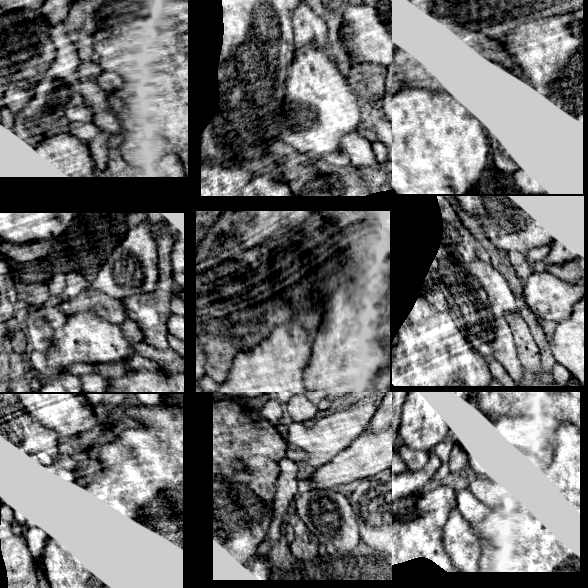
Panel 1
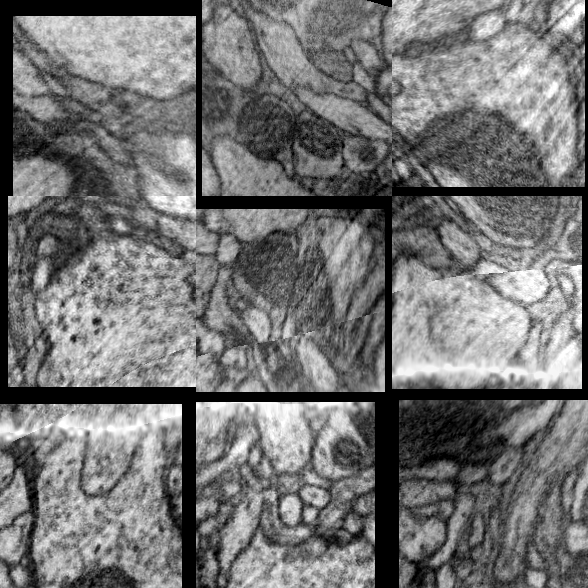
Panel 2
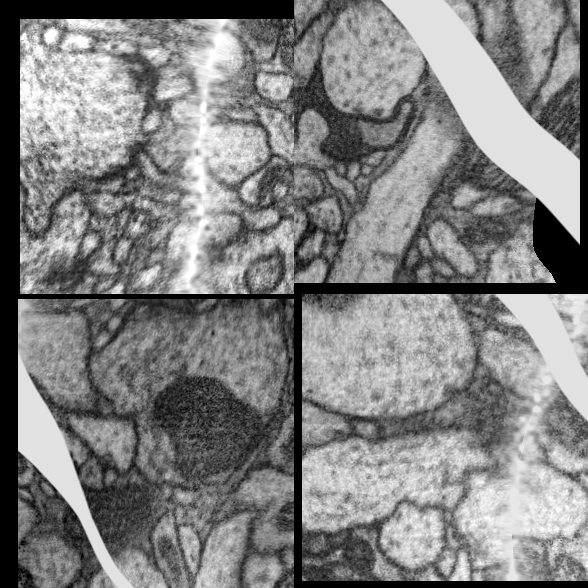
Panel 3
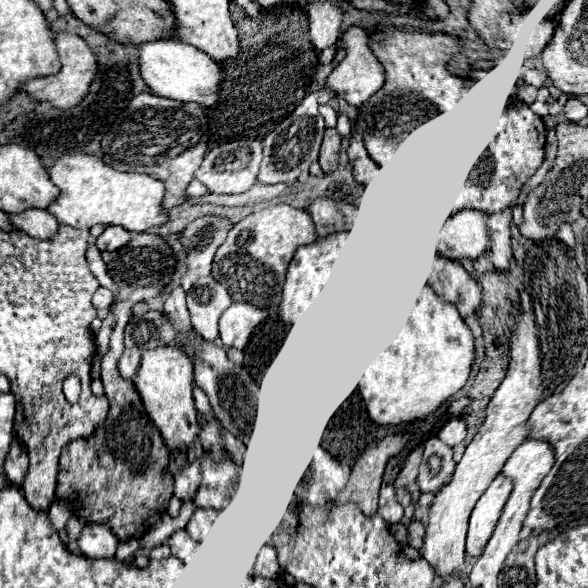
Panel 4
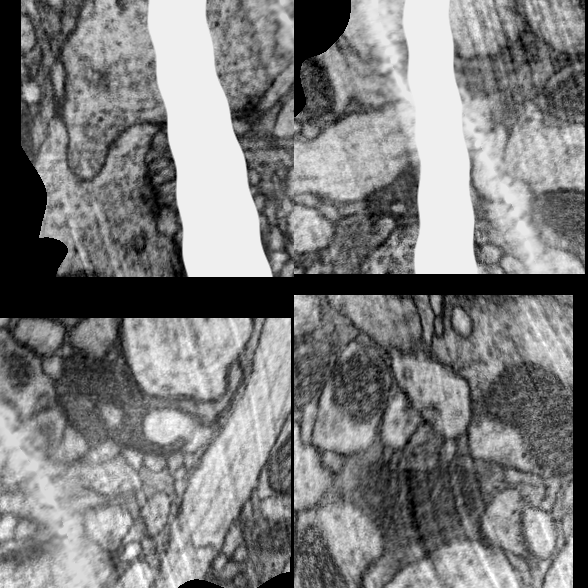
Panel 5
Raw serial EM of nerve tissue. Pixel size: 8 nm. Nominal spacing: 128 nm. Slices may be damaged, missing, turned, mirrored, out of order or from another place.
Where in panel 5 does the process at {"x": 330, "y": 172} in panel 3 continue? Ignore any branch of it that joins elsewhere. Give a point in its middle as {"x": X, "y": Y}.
{"x": 135, "y": 456}

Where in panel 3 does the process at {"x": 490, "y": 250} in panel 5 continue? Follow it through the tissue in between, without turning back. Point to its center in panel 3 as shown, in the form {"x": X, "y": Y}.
{"x": 73, "y": 42}

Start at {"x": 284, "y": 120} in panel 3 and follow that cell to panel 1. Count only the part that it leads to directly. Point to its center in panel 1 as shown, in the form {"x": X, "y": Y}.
{"x": 57, "y": 92}

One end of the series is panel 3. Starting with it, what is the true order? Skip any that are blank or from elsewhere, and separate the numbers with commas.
3, 5, 2, 1, 4

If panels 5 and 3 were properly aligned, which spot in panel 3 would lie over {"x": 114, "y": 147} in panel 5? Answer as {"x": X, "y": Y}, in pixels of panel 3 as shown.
{"x": 65, "y": 214}

